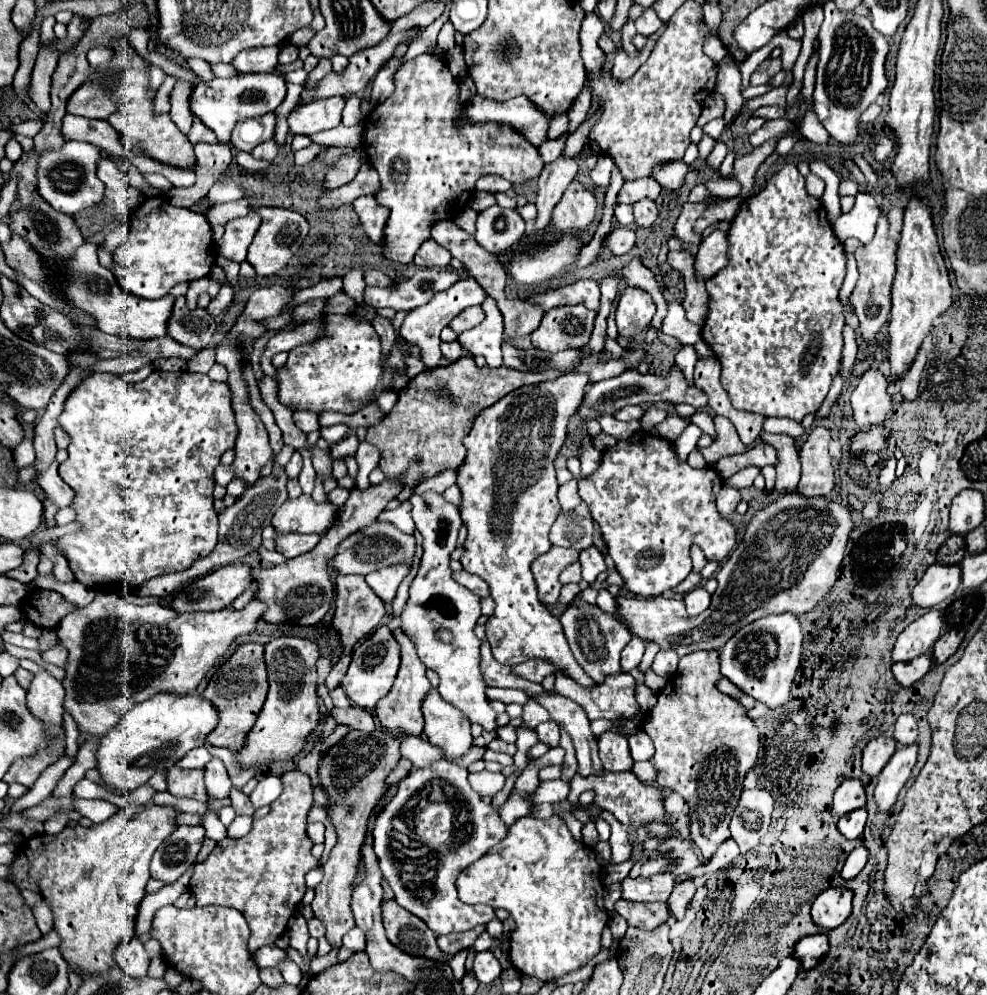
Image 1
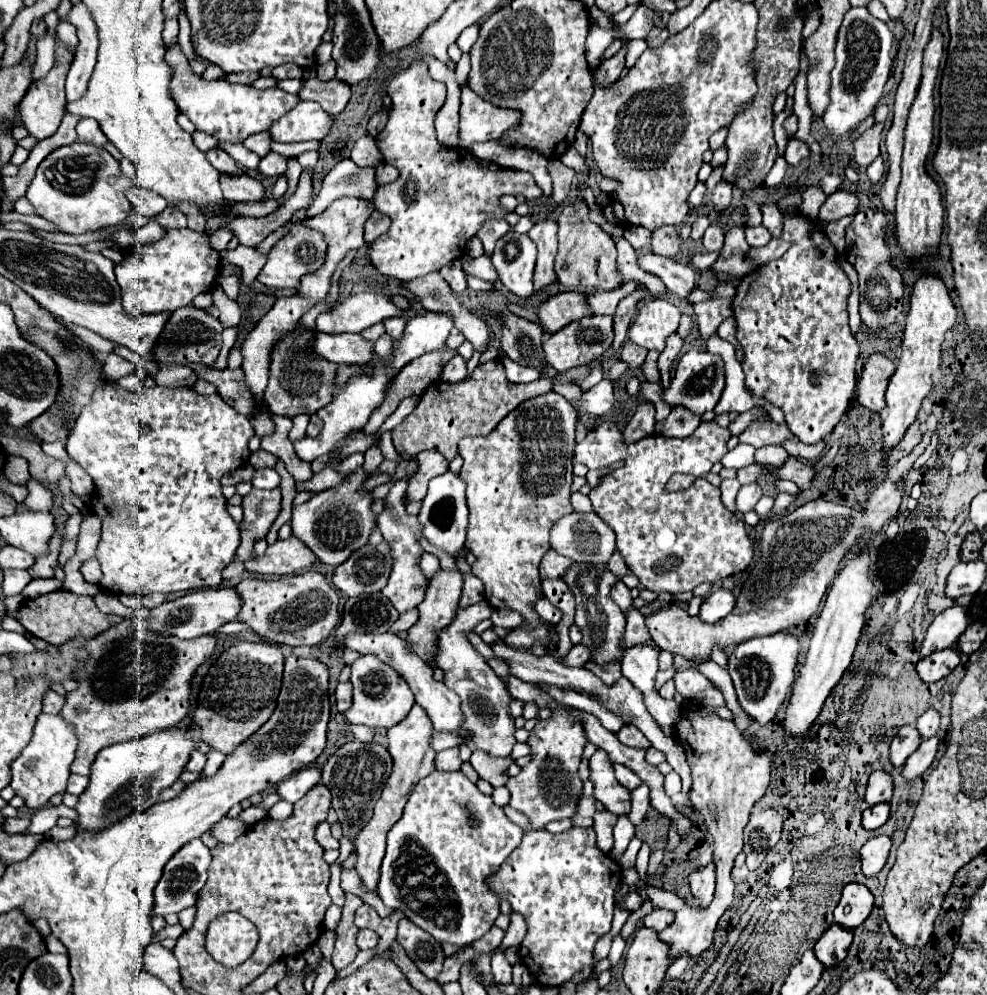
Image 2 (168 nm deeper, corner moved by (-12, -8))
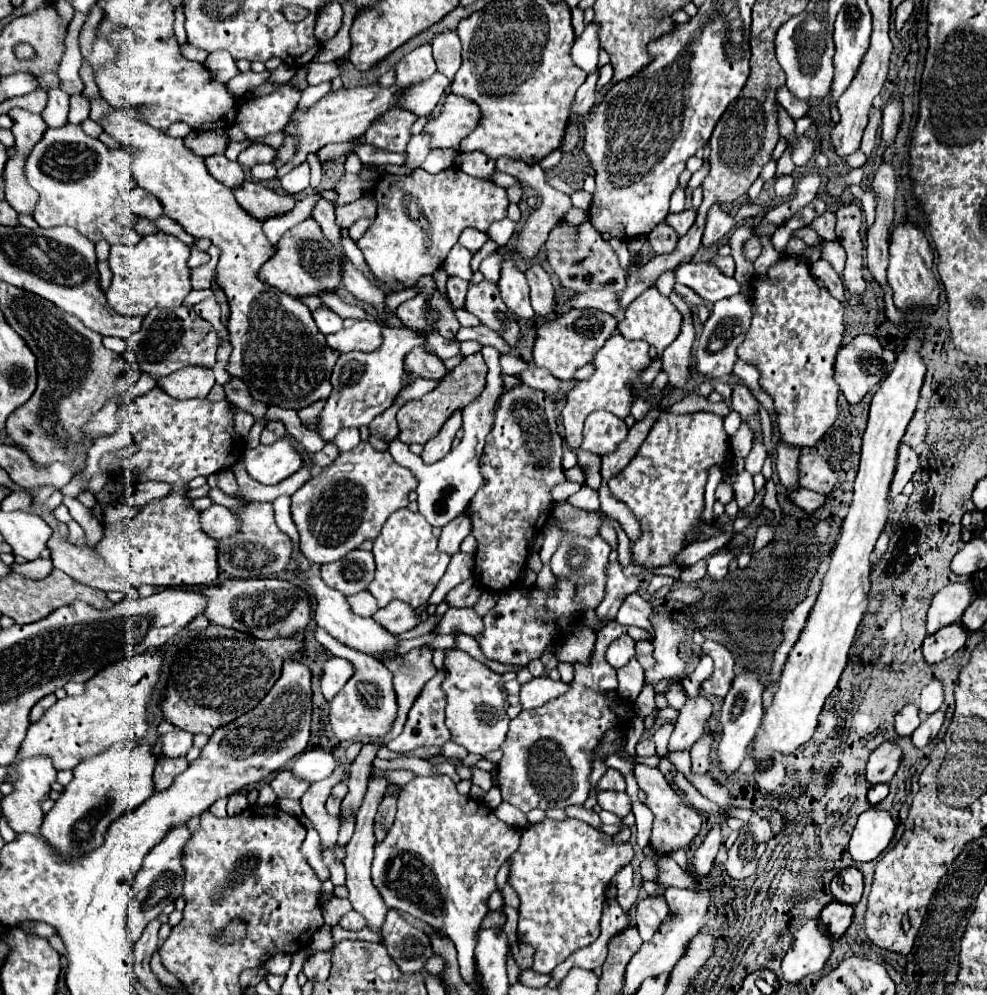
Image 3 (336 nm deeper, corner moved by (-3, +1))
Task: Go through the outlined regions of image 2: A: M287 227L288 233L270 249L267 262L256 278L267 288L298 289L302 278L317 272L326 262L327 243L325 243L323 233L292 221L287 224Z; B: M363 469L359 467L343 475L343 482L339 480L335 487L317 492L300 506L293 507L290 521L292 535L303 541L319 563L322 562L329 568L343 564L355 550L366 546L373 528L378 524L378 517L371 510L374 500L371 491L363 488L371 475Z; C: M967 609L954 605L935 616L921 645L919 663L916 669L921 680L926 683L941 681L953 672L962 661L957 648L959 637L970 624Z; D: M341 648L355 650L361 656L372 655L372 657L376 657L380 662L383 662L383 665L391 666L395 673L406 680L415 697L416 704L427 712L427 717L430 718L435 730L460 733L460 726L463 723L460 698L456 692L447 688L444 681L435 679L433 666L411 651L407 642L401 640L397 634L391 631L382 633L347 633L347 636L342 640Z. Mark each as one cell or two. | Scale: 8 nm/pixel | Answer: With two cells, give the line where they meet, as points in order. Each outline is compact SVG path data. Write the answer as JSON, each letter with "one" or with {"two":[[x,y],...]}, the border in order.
{"A":"one","B":"one","C":{"two":[[950,648],[946,647],[937,650],[920,659]]},"D":"one"}

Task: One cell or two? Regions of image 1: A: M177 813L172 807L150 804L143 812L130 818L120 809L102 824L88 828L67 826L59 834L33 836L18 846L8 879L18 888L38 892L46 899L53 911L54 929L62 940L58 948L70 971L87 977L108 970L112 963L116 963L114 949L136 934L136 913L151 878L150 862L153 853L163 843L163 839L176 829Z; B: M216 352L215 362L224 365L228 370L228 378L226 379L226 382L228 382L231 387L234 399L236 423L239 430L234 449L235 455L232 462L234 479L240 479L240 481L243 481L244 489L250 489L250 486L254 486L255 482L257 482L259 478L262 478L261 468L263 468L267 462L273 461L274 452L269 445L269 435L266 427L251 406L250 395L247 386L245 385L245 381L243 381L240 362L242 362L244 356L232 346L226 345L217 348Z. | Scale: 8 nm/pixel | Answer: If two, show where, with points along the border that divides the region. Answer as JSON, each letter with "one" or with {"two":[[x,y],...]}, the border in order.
{"A":"one","B":"one"}

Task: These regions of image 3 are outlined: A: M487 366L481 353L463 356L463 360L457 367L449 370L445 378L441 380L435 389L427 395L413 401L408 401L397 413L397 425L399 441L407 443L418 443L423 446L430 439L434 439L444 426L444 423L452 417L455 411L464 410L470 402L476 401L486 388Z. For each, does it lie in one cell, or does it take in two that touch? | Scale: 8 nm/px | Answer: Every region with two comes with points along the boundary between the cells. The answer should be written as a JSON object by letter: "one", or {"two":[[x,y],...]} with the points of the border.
{"A":"one"}

